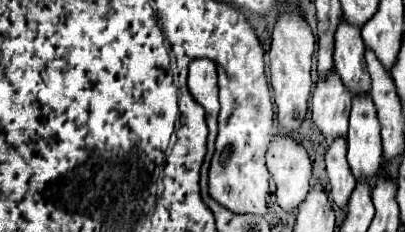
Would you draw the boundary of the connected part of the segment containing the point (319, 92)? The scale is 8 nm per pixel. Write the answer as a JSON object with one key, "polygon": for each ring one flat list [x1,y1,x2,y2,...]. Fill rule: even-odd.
{"polygon":[[335,68,325,76,317,78,315,92,311,96,313,106,313,122,323,132,323,136,345,136,351,112,351,92,343,88,339,76,335,76]]}

